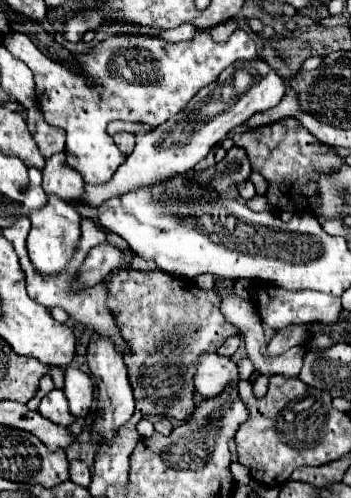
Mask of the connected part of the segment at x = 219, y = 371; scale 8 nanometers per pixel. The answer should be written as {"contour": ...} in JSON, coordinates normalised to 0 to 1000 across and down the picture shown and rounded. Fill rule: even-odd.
{"contour":[[[573,709],[550,753],[556,785],[573,797],[607,797],[664,765],[675,765],[675,733],[652,717],[624,709]]]}

